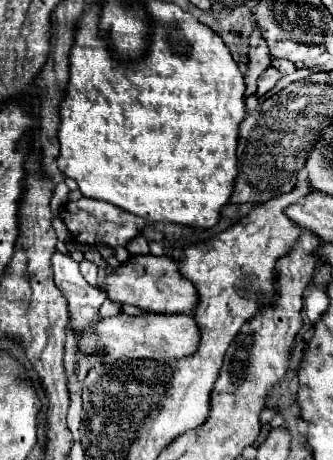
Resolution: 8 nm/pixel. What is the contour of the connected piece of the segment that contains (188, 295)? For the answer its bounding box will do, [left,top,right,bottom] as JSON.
[106,256,198,314]

